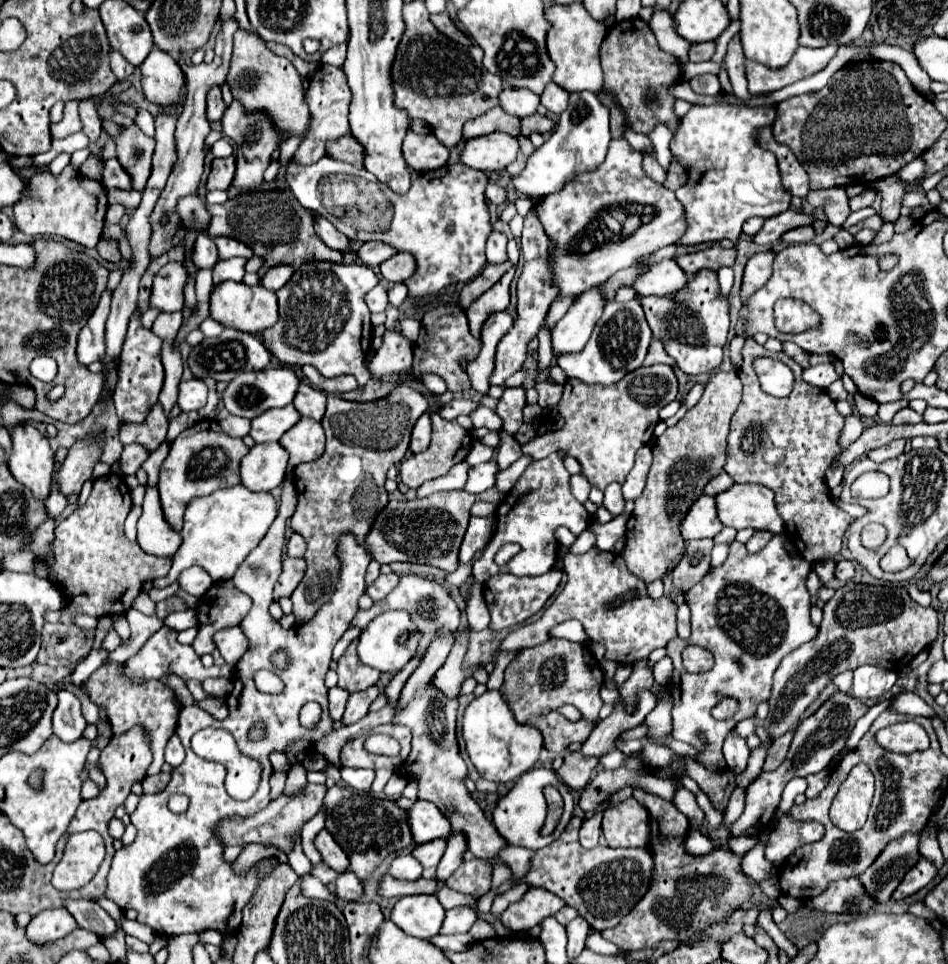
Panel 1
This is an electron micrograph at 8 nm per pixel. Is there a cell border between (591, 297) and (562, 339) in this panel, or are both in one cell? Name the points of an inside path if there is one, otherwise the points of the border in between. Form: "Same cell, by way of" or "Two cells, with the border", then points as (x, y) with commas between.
Same cell, by way of (577, 319)

